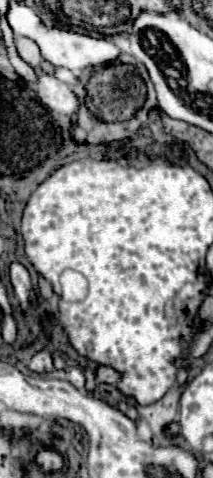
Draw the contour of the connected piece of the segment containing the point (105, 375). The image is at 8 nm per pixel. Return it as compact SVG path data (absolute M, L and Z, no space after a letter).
M100 366L98 372L96 372L96 376L98 376L100 382L106 382L106 384L118 384L120 378L122 378L122 374L116 372L116 370L110 368L110 366Z

